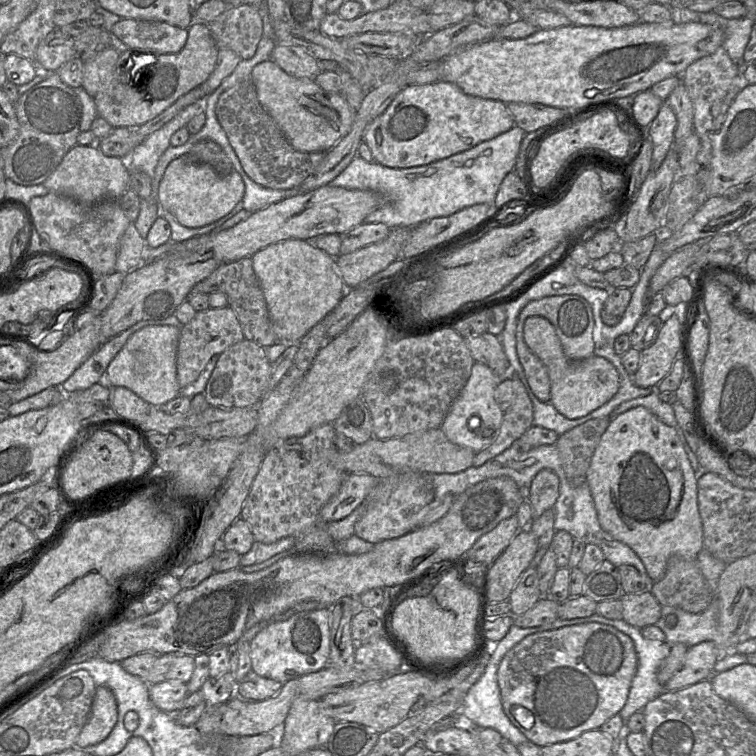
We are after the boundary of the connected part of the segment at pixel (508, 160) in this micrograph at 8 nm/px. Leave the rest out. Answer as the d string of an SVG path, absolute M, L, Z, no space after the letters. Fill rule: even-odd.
M514 125L510 130L483 141L473 148L439 161L410 168L390 168L377 162L367 162L356 156L328 185L346 189L371 190L386 198L385 204L370 213L364 223L383 223L391 229L414 227L429 219L449 216L475 204L492 204L504 177L514 170L516 158L525 131Z

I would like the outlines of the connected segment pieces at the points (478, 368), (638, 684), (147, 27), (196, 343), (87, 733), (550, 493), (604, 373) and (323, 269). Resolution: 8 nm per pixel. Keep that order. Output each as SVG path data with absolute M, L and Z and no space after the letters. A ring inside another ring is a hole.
M474 362L469 379L451 404L439 427L450 442L478 453L494 441L504 414L494 398L494 390L498 384L499 378L488 366Z
M608 619L610 626L629 636L637 653L637 670L632 680L628 699L619 715L626 724L627 720L653 699L662 694L665 689L657 679L657 672L662 661L668 657L671 645L666 642L652 643L644 639L640 629L627 624L623 619Z
M121 19L112 27L112 34L129 49L149 50L152 54L172 54L181 51L188 31L160 21Z
M208 308L198 311L180 330L176 355L176 375L181 389L197 380L213 356L219 356L230 346L244 339L240 323L234 311L225 308Z
M97 686L89 718L76 739L74 747L84 749L105 740L117 722L117 703L112 691Z
M550 469L540 470L526 490L526 499L532 506L533 518L553 509L559 497L559 478Z
M578 295L531 301L517 319L516 353L529 388L541 402L550 402L567 419L586 416L612 399L619 389L616 368L594 355L593 327L591 307Z
M288 239L268 245L252 255L251 260L272 329L282 345L297 345L346 293L336 259L305 240Z

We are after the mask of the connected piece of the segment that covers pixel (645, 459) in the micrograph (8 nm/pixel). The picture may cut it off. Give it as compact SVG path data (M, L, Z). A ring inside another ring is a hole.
M642 406L627 410L611 420L592 455L586 483L599 523L604 531L636 553L653 582L663 578L670 557L696 559L703 549L703 525L697 498L698 474L675 430Z

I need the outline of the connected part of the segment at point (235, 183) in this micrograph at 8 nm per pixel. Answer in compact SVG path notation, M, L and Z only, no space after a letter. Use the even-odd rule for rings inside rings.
M185 155L167 166L160 181L158 205L170 213L179 224L198 228L213 223L228 214L244 196L244 183L236 171L228 174L217 172L211 165L186 159Z

